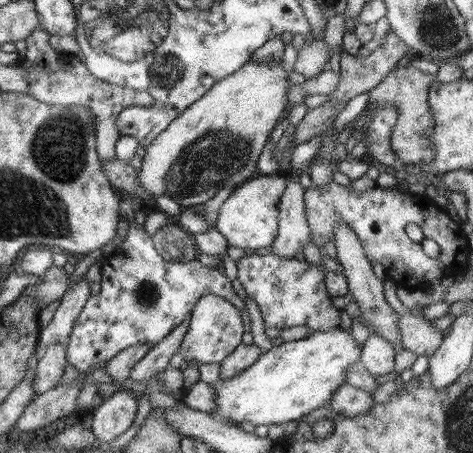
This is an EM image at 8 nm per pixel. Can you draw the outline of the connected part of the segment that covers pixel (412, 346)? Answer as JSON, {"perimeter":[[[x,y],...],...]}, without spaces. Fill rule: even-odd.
{"perimeter":[[[399,315],[398,330],[404,349],[419,356],[432,357],[443,341],[442,331],[432,326],[434,321],[422,316]]]}

